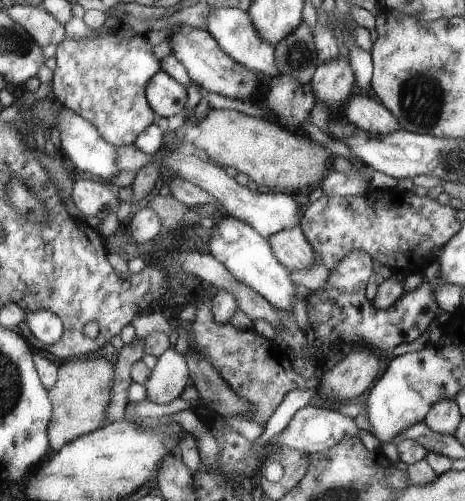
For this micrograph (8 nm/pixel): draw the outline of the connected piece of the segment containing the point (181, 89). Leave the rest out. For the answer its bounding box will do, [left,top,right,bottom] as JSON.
[146,72,187,119]

